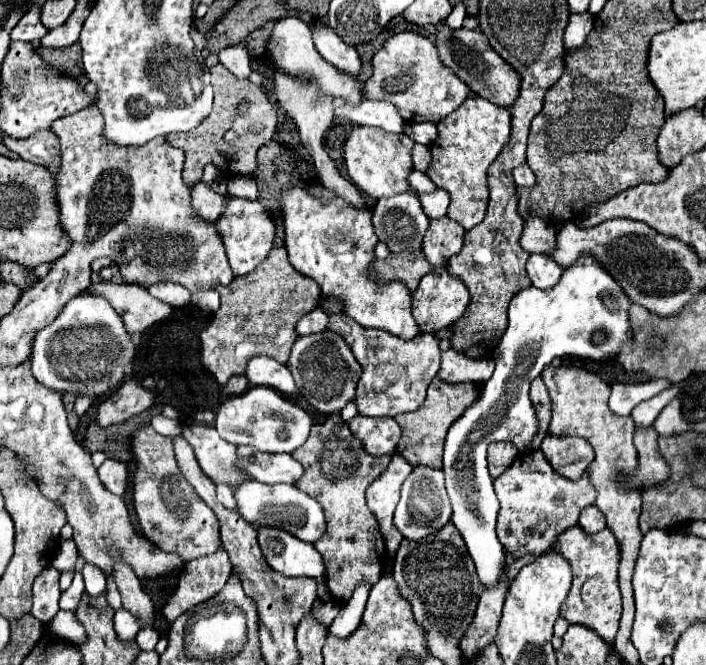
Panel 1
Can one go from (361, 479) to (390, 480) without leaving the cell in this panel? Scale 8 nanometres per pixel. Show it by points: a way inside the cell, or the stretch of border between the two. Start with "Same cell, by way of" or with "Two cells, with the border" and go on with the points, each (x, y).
Two cells, with the border (388, 559), (379, 522), (366, 502), (366, 490), (381, 473), (387, 470), (392, 454)

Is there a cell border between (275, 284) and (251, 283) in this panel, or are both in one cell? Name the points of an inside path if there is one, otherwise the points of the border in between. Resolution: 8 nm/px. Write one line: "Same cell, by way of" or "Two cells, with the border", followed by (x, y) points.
Same cell, by way of (262, 283)

